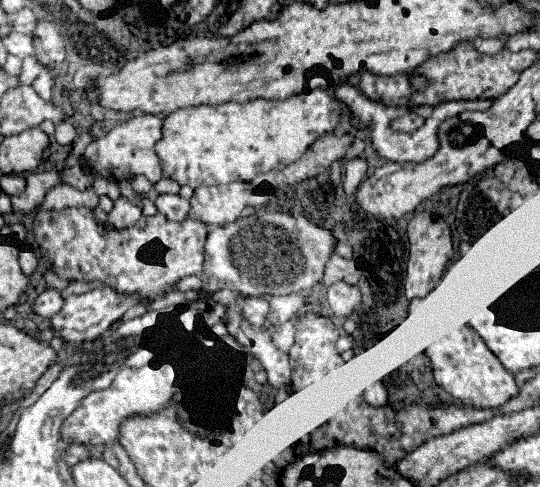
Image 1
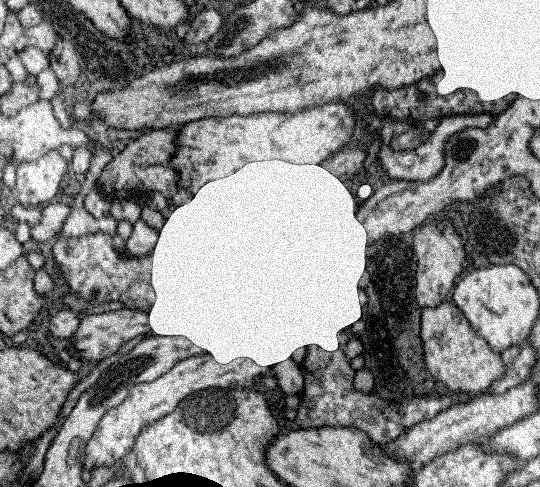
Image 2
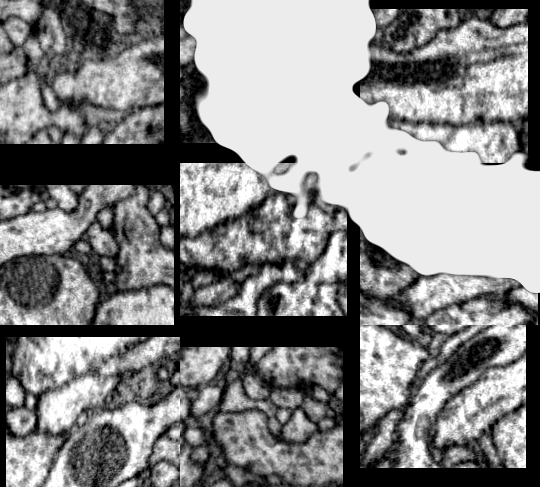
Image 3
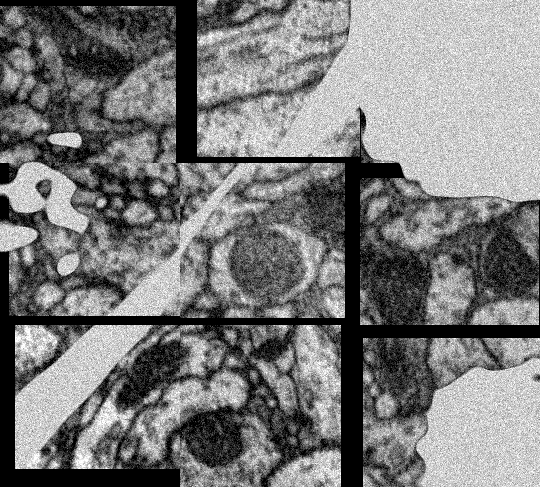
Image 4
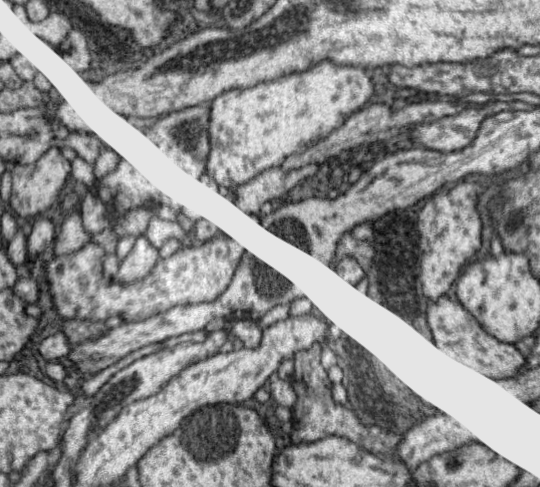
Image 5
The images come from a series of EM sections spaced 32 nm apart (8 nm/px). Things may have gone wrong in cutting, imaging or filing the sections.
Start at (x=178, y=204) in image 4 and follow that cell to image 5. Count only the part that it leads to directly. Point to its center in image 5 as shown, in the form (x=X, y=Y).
(x=207, y=229)

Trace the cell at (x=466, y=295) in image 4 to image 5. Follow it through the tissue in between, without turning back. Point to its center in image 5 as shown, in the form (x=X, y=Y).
(x=449, y=230)

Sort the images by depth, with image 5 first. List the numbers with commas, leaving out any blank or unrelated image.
5, 3, 2, 1, 4

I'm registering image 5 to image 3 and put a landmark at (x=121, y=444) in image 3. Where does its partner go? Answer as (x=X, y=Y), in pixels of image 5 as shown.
(x=305, y=236)

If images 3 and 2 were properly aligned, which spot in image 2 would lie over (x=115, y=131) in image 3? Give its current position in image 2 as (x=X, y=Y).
(x=128, y=150)

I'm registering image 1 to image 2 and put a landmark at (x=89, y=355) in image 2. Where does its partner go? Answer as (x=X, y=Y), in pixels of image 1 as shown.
(x=75, y=334)

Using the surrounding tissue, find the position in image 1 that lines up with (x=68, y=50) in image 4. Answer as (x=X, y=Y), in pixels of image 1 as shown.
(x=67, y=36)

